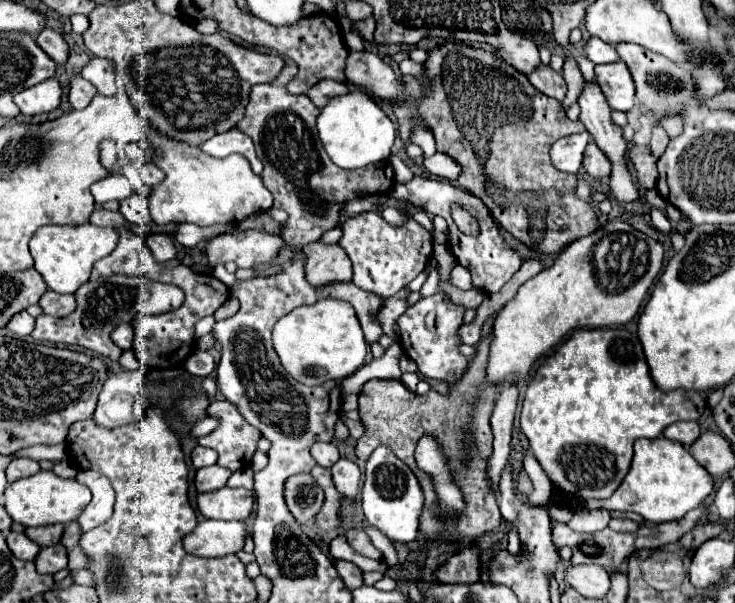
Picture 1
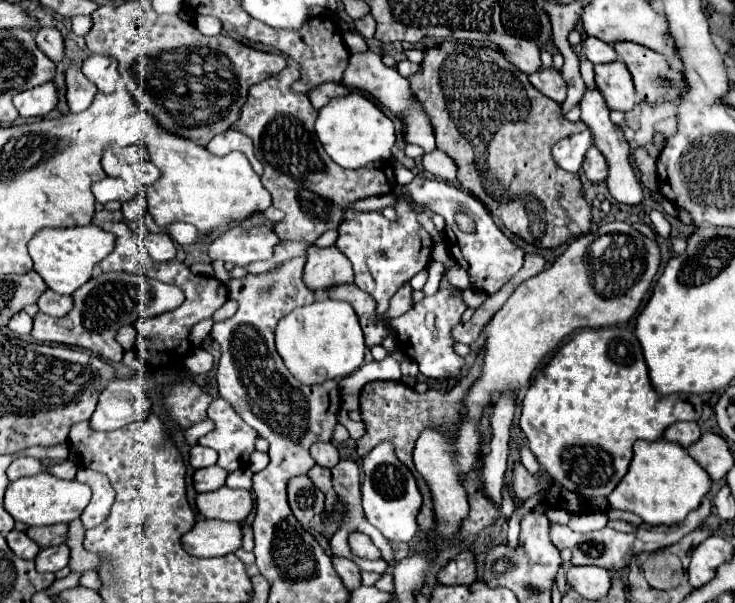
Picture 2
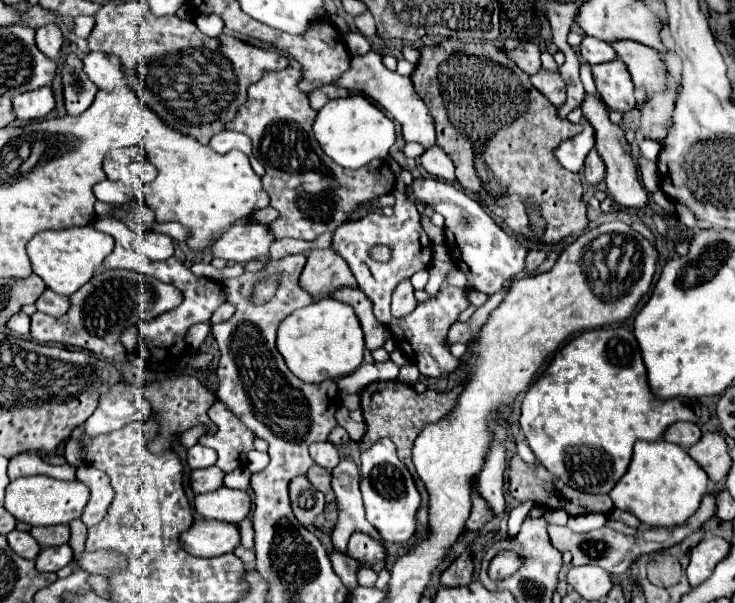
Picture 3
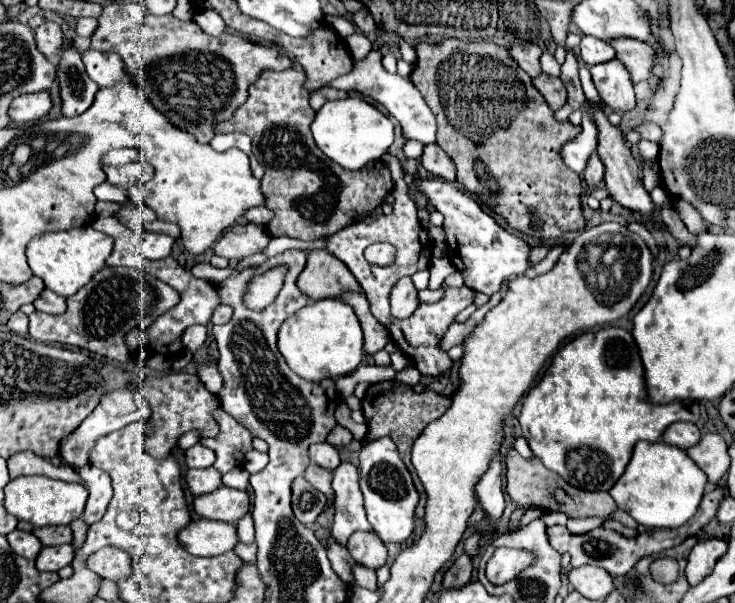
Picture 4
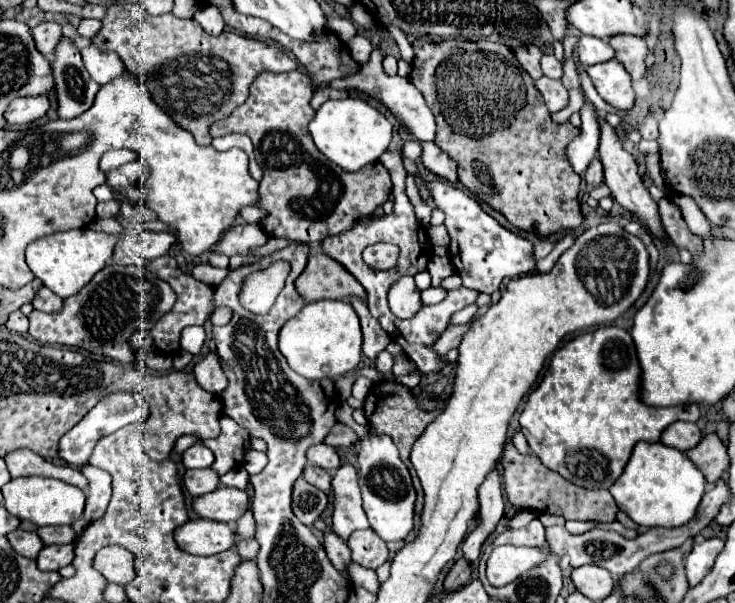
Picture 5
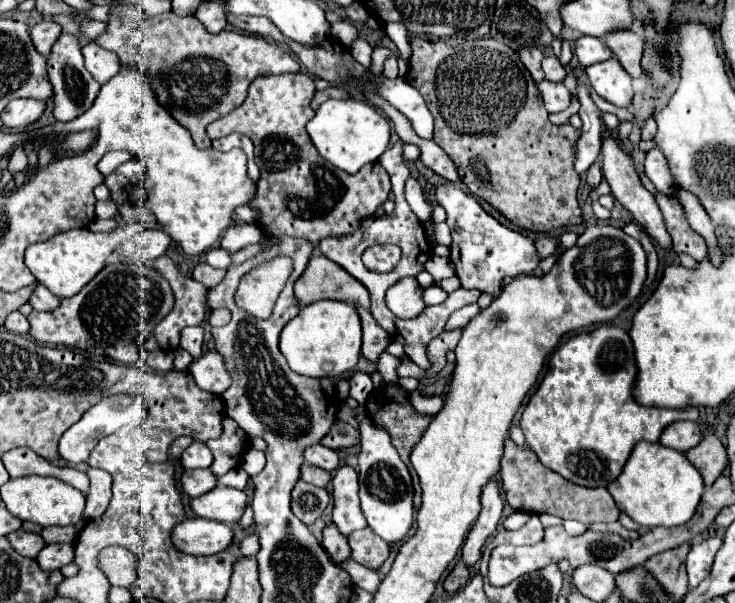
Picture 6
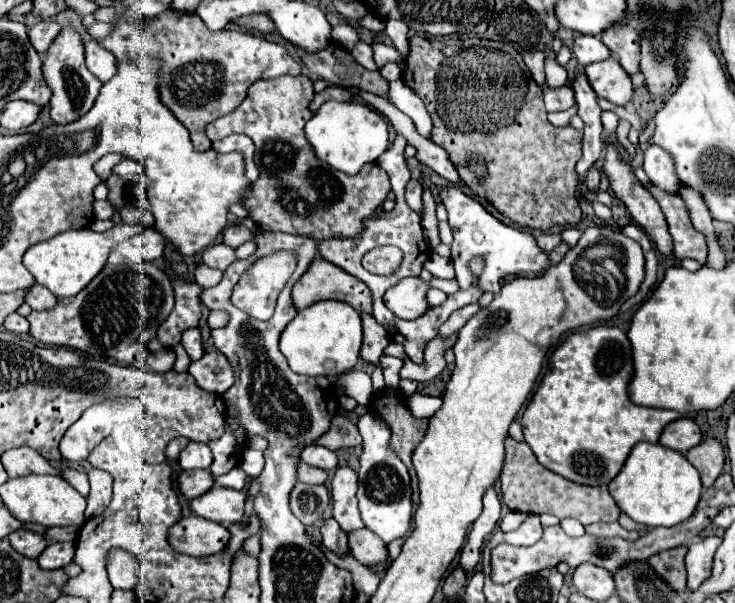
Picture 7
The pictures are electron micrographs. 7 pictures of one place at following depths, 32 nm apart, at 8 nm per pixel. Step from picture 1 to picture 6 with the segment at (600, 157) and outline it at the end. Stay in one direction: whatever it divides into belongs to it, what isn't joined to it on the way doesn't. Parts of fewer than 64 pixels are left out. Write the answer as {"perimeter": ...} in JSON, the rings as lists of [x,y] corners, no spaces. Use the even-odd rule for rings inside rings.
{"perimeter":[[[594,162],[586,172],[586,182],[590,184],[590,188],[596,188],[600,180],[602,180],[602,168],[600,168],[600,162]]]}

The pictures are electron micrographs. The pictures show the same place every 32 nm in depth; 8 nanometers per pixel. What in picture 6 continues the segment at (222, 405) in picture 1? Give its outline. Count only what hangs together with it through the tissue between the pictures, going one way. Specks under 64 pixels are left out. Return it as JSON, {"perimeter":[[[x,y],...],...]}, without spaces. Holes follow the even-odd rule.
{"perimeter":[[[224,416],[222,420],[222,436],[216,438],[216,440],[208,440],[206,446],[212,450],[214,454],[214,462],[210,466],[210,470],[216,474],[216,476],[222,476],[226,474],[228,470],[232,470],[234,466],[240,464],[240,458],[248,446],[248,436],[244,430],[240,430],[240,426]]]}

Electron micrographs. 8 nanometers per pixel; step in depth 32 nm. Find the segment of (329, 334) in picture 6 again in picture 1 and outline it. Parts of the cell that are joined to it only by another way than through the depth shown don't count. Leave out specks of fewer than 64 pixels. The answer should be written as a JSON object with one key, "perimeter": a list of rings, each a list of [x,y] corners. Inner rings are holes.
{"perimeter":[[[328,298],[318,300],[312,306],[300,306],[276,322],[272,344],[284,370],[306,386],[348,378],[362,366],[368,350],[354,308],[348,302]]]}

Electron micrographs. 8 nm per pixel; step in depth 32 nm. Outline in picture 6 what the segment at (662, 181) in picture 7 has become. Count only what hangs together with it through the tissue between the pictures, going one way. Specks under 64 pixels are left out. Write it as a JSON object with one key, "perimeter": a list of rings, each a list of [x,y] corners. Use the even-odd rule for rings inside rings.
{"perimeter":[[[656,148],[656,150],[650,150],[646,154],[646,176],[652,180],[652,184],[664,192],[664,194],[674,194],[676,192],[676,186],[674,186],[674,178],[668,170],[668,164],[666,164],[666,158],[664,154]]]}

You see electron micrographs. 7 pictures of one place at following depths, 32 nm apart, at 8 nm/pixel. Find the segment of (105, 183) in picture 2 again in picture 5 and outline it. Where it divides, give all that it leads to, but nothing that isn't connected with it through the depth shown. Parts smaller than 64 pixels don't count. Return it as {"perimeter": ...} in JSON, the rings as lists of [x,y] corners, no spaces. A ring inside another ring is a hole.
{"perimeter":[[[100,184],[100,186],[96,186],[94,188],[94,196],[98,198],[98,200],[122,200],[122,194],[118,192],[118,190],[114,190],[114,188],[110,188],[108,184]]]}

